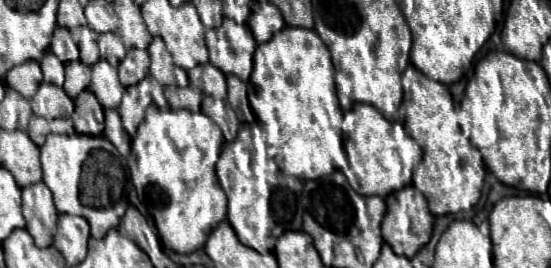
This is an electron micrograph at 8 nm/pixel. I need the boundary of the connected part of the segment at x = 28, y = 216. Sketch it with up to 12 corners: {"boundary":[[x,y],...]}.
{"boundary":[[43,182],[23,188],[23,216],[35,244],[51,246],[57,210]]}

